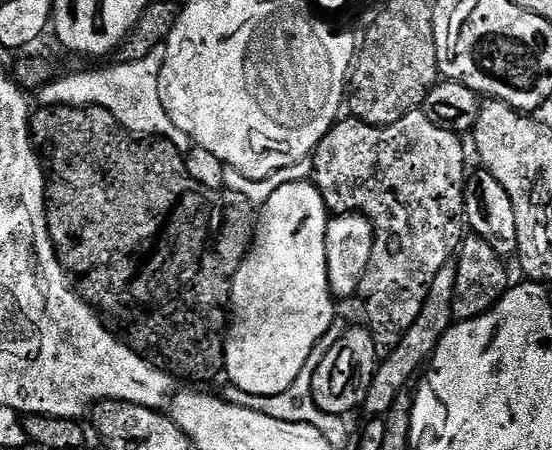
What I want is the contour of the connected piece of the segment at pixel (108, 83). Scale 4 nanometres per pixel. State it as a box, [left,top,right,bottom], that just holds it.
[42,48,176,139]

